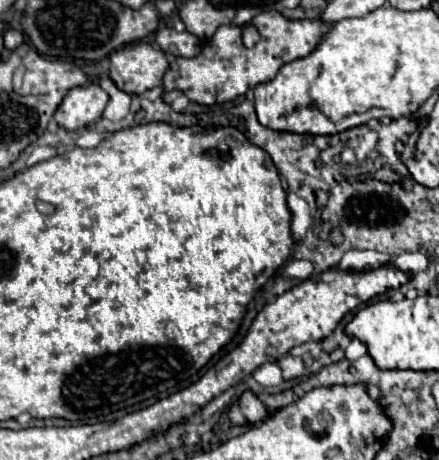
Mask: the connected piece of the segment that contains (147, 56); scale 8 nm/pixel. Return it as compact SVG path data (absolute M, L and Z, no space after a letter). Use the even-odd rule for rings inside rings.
M133 44L115 50L111 56L109 76L119 90L127 94L143 94L163 84L163 76L169 70L163 50L155 50L151 44Z

